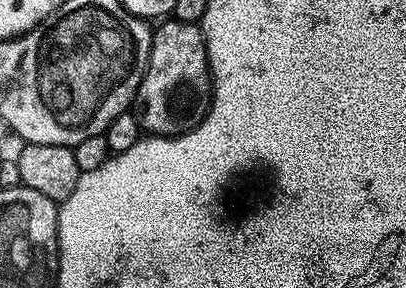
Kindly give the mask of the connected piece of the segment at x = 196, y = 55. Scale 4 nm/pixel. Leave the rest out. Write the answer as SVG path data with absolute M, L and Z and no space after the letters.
M168 17L153 30L148 68L138 92L140 126L152 135L175 137L192 130L200 122L210 99L208 54L204 32L197 24Z

